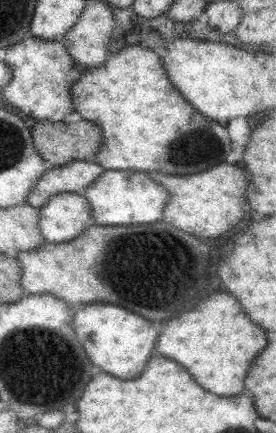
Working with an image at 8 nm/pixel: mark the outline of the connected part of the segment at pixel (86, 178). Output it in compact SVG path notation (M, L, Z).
M74 160L64 166L49 167L30 189L26 203L40 208L58 192L82 195L84 189L102 174L103 170L95 161L85 160Z

